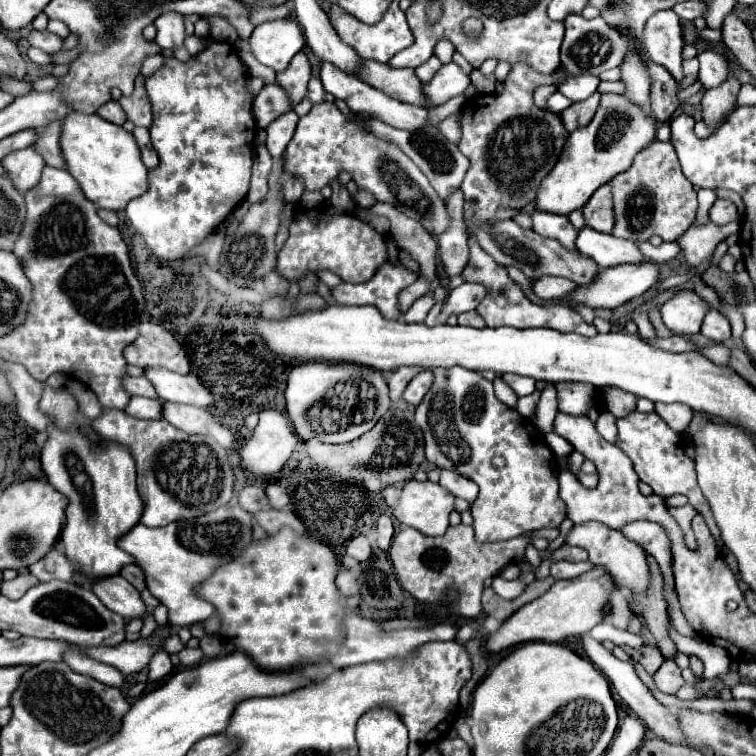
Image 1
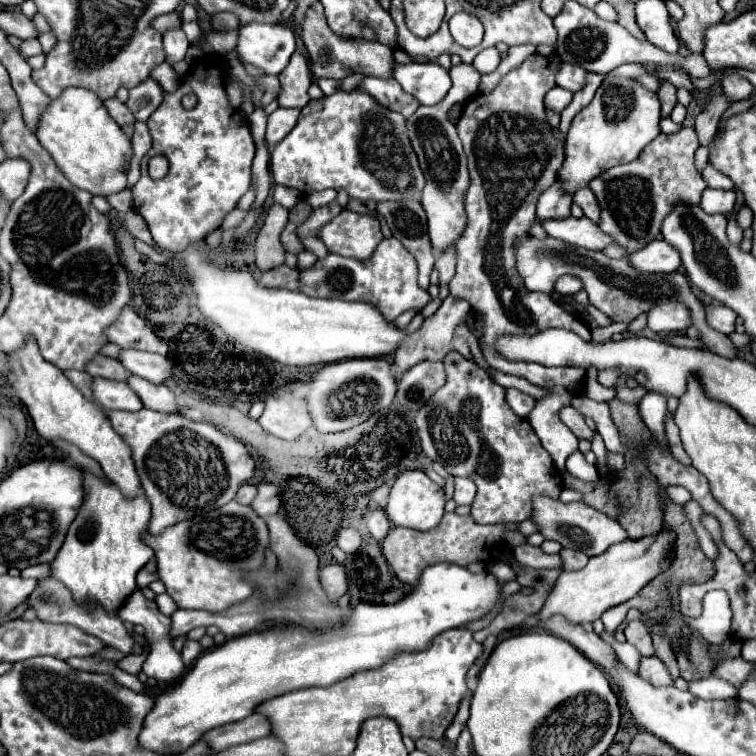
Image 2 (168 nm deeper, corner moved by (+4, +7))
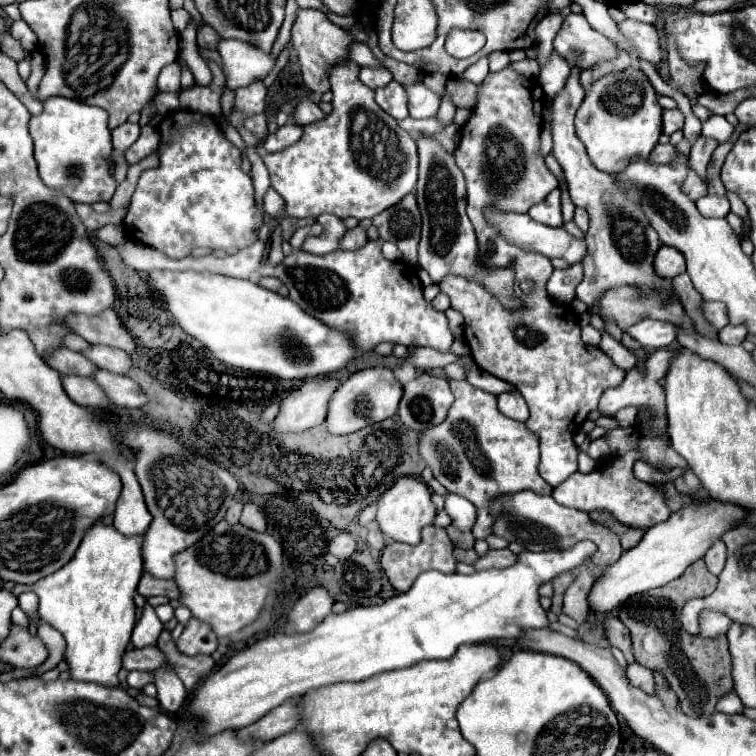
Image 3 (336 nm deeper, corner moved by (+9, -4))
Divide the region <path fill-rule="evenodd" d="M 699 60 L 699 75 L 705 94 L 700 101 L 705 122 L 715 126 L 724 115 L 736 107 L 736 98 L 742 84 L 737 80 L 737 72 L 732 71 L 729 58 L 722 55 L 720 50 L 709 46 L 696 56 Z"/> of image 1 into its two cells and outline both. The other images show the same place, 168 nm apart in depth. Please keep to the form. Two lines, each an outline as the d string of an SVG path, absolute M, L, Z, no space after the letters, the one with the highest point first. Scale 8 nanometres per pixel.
M709 46L696 56L699 60L699 75L697 79L702 82L704 89L713 88L724 82L730 69L729 58L722 55L720 50Z
M729 69L724 82L706 89L703 94L703 99L700 101L703 109L702 118L710 126L715 126L724 115L729 114L736 107L736 98L742 85L737 79L737 72Z

